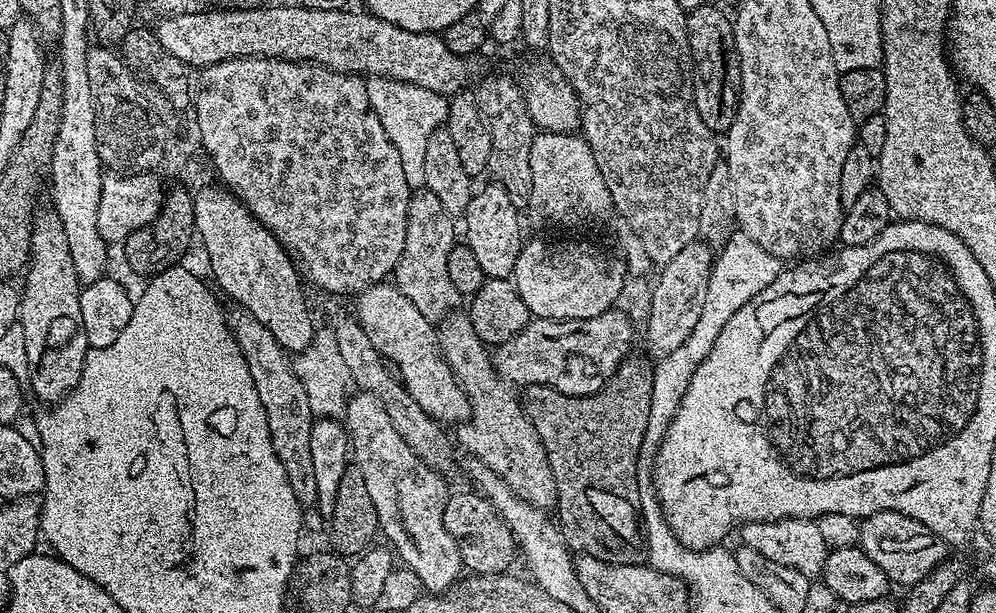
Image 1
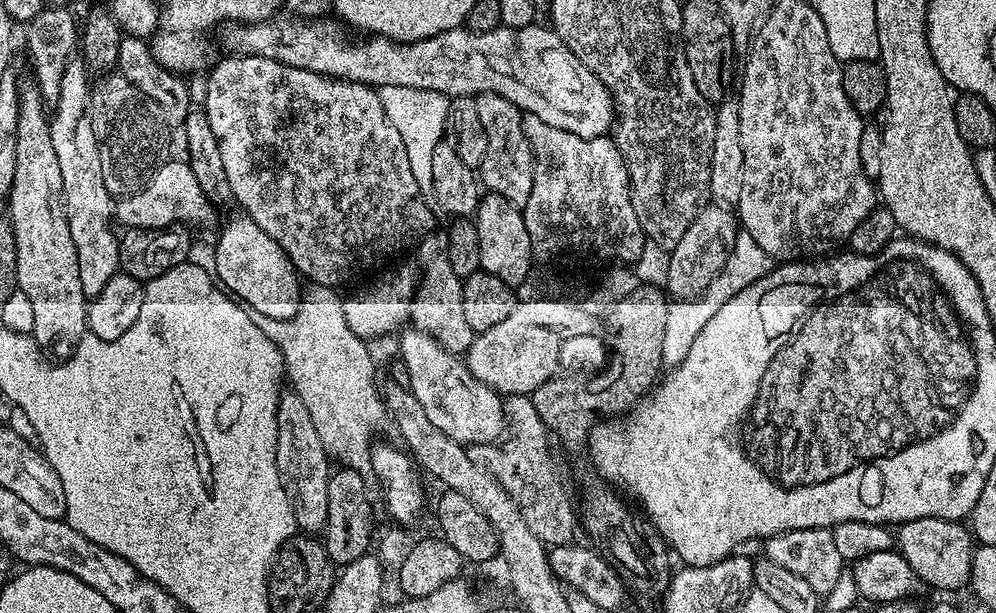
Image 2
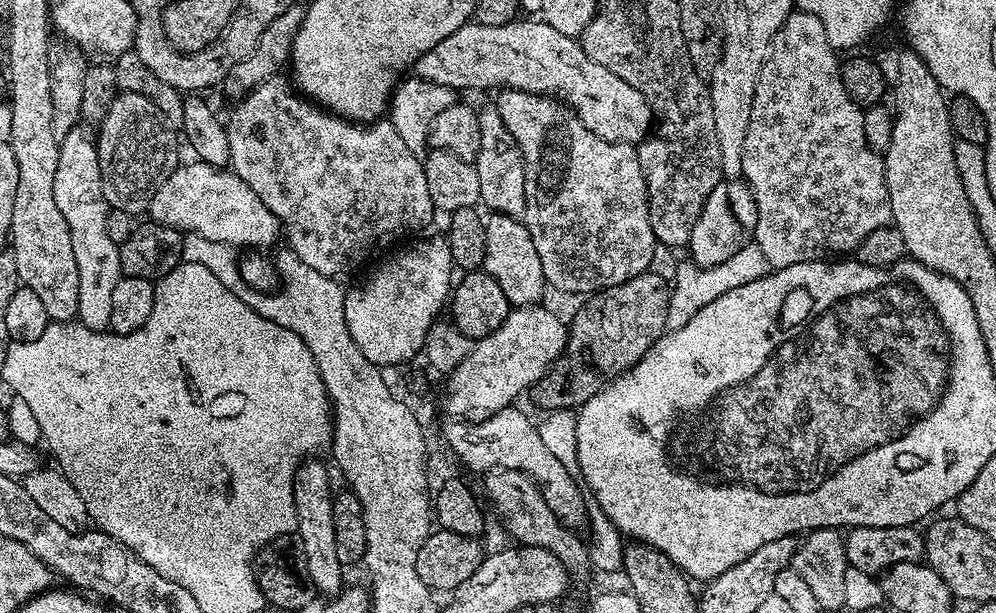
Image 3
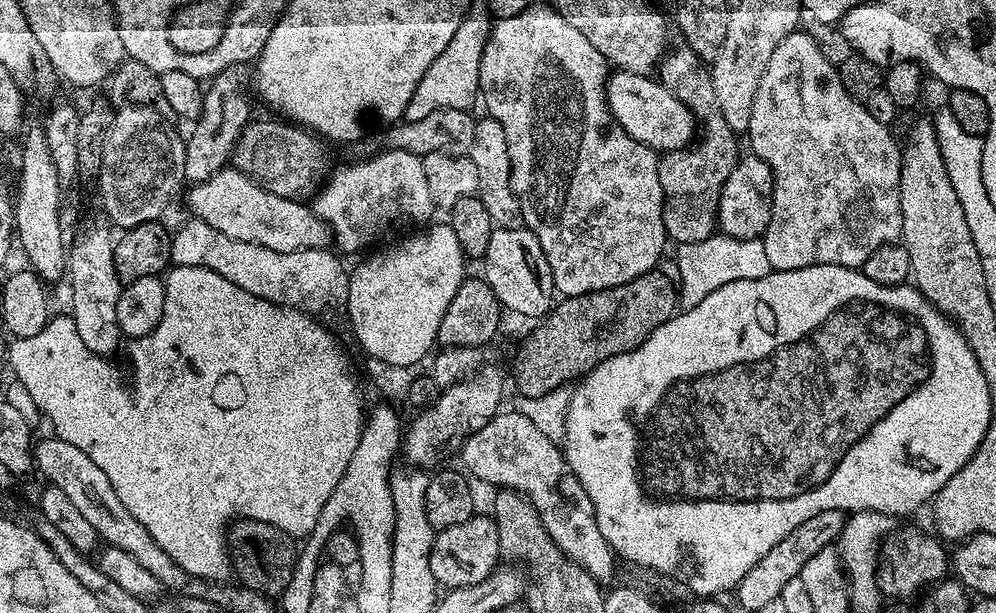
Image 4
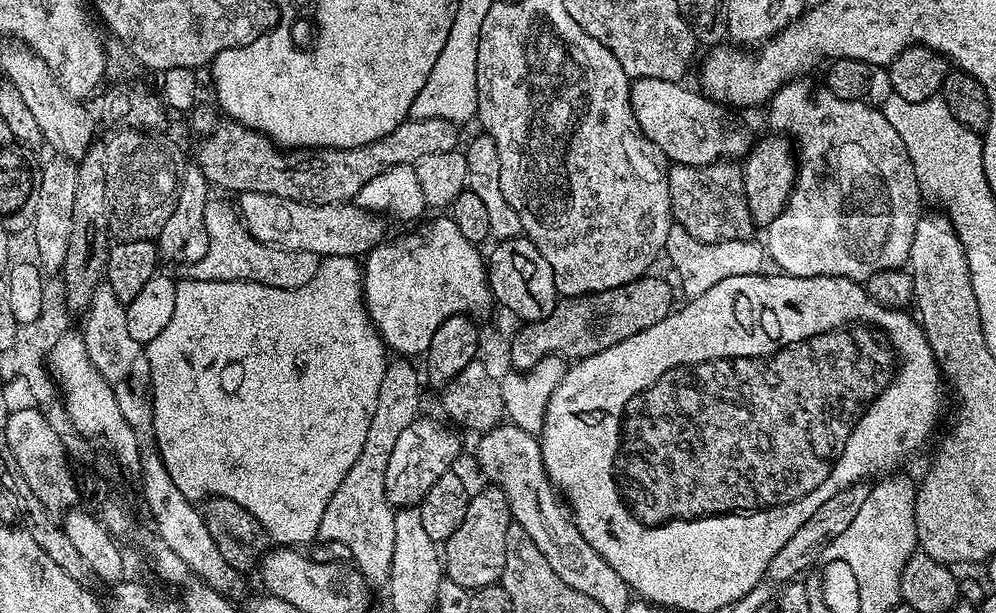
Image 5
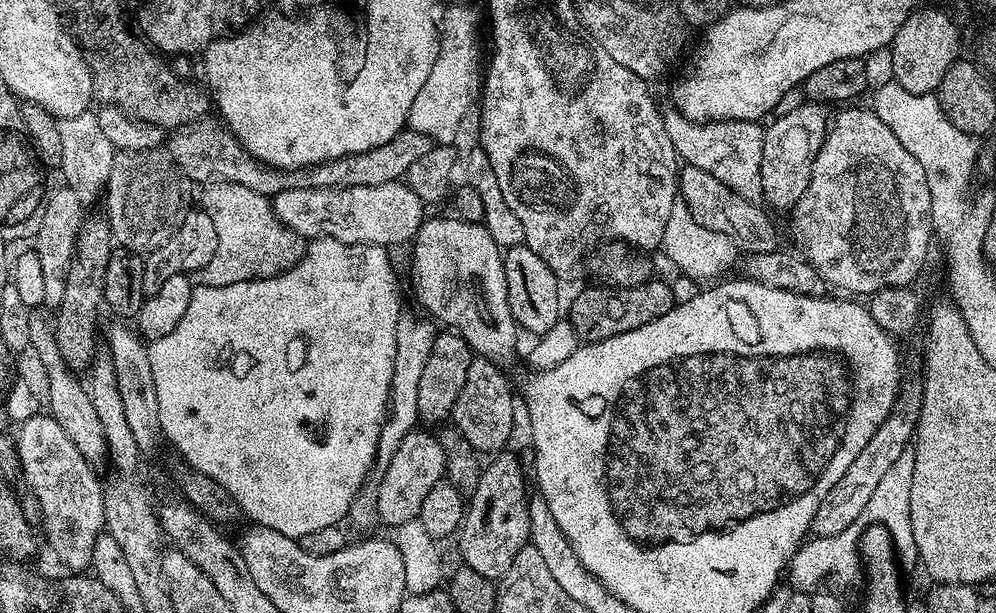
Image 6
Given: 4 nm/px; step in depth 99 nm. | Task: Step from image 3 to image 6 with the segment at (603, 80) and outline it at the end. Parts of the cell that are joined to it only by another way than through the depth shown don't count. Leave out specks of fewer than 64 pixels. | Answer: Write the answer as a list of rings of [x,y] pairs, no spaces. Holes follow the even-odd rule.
[[[668,110],[663,113],[666,134],[674,142],[677,157],[684,164],[698,166],[718,178],[730,190],[742,194],[748,200],[756,202],[762,196],[762,176],[760,159],[764,128],[754,120],[706,120],[694,122],[681,112]]]

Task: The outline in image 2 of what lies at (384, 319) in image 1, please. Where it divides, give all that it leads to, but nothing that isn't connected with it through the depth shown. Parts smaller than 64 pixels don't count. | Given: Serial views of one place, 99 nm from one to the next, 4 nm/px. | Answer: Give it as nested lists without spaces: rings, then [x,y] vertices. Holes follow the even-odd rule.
[[[412,326],[400,338],[400,356],[408,371],[406,387],[422,402],[422,410],[426,410],[430,422],[434,422],[442,434],[465,446],[497,443],[506,432],[504,403],[498,393],[478,382],[474,374],[470,374],[467,363],[457,353],[438,346],[430,334]]]

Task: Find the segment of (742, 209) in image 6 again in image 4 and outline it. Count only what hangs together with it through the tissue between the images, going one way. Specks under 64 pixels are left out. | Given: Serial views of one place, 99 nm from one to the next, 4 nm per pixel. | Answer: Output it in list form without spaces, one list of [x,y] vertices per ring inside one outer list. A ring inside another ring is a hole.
[[[687,46],[679,47],[676,49],[673,47],[660,61],[658,79],[666,86],[666,90],[670,90],[670,94],[674,94],[674,98],[678,98],[691,110],[692,115],[698,121],[699,132],[698,139],[691,146],[663,153],[659,157],[658,182],[662,182],[662,194],[664,195],[664,231],[667,239],[676,240],[677,245],[702,242],[717,231],[716,211],[722,194],[722,186],[726,178],[730,178],[730,170],[734,170],[734,166],[740,161],[742,155],[742,149],[736,145],[737,133],[732,132],[730,126],[726,126],[726,118],[722,118],[722,114],[716,108],[711,71],[696,57],[694,50],[690,50]]]

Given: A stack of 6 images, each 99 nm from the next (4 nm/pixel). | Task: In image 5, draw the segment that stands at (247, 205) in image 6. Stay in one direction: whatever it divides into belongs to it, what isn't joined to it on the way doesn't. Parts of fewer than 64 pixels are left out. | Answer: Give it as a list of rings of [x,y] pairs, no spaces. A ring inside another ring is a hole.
[[[209,199],[206,206],[208,249],[198,262],[179,265],[179,275],[186,280],[253,280],[275,288],[297,288],[318,270],[321,257],[313,252],[291,252],[258,241],[238,219],[238,212],[224,200]]]

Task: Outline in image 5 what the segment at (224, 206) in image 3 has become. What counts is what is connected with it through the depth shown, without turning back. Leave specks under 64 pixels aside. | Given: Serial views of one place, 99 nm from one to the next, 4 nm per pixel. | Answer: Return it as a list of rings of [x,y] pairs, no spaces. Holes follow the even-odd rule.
[[[243,192],[239,195],[238,216],[256,240],[291,252],[313,252],[315,256],[354,256],[367,254],[385,239],[385,221],[352,202],[307,204],[278,195]]]

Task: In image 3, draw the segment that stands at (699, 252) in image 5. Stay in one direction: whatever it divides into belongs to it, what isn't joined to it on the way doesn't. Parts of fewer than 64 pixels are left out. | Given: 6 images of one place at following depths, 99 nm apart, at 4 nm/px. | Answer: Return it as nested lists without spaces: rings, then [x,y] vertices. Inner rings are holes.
[[[755,242],[742,246],[738,254],[726,258],[726,262],[718,262],[716,266],[699,268],[697,264],[685,262],[676,268],[676,281],[673,279],[670,284],[670,295],[668,297],[668,328],[681,328],[685,322],[702,306],[714,302],[714,298],[722,298],[726,290],[734,290],[738,286],[746,286],[746,282],[754,282],[758,278],[767,276],[770,269],[766,262],[766,254]]]

